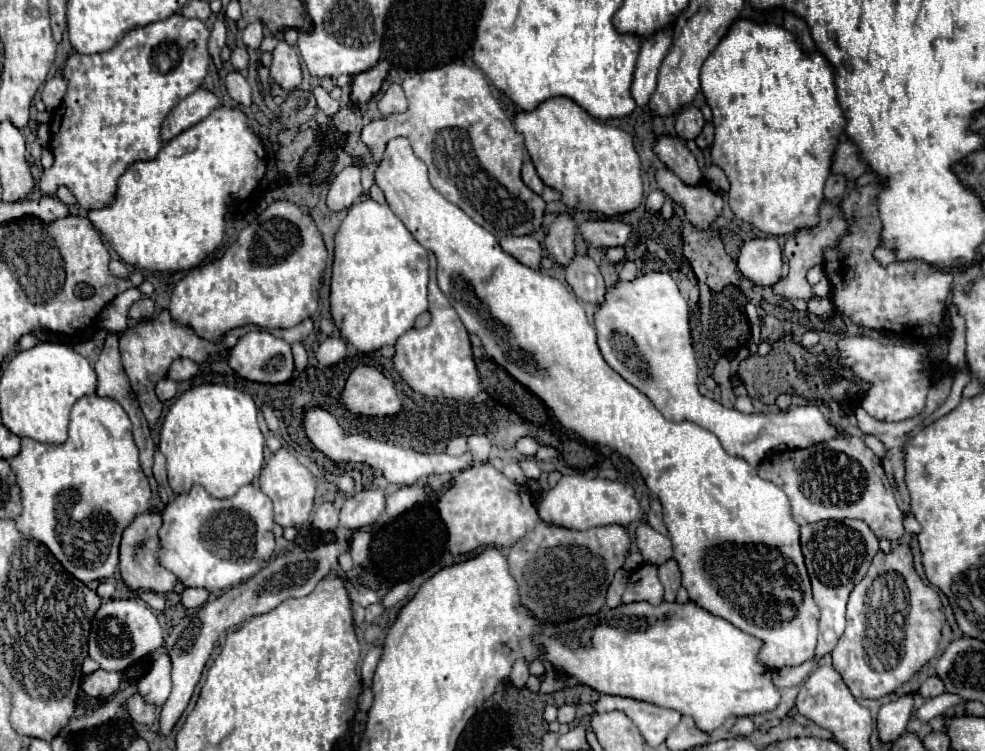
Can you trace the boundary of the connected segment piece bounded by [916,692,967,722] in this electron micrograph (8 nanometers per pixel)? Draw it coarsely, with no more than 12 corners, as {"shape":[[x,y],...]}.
{"shape":[[944,692],[927,699],[916,717],[929,722],[953,706],[964,705],[961,696]]}

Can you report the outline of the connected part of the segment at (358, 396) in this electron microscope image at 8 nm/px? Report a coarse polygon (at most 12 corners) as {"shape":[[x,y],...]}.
{"shape":[[369,366],[351,372],[341,402],[353,414],[401,410],[393,380]]}

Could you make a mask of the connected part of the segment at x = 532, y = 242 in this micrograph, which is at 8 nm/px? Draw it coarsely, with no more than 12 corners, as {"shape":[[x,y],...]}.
{"shape":[[533,236],[501,238],[521,264],[541,270],[541,242]]}

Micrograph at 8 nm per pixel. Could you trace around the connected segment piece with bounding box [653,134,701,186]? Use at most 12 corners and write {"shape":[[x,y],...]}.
{"shape":[[661,134],[653,152],[685,184],[701,182],[683,140]]}

